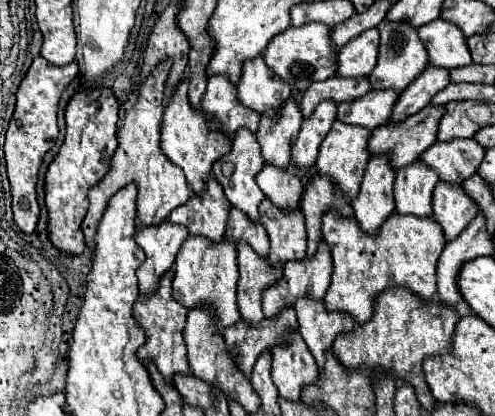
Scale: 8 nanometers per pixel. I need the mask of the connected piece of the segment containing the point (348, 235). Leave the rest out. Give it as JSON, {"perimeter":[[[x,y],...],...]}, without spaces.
{"perimeter":[[[330,211],[322,219],[324,241],[334,257],[332,285],[326,293],[326,309],[348,313],[356,323],[366,323],[374,313],[376,297],[392,287],[406,287],[424,303],[436,297],[436,263],[446,245],[442,227],[432,217],[414,215],[390,215],[378,235],[366,235],[360,231],[354,219],[342,217],[338,211]]]}

